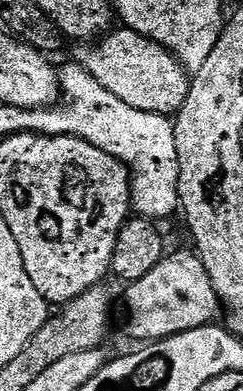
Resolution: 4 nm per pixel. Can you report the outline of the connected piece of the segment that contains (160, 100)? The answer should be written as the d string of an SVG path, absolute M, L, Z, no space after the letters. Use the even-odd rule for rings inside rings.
M116 27L102 38L76 48L79 48L73 55L76 64L134 109L174 117L181 110L191 89L189 73L183 63L165 46L137 34L132 28Z

